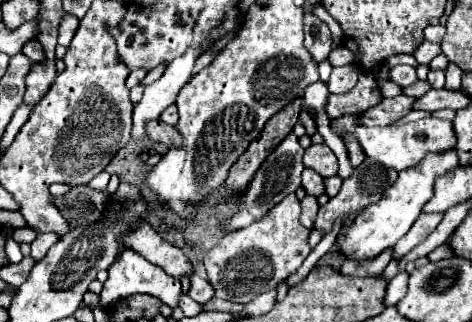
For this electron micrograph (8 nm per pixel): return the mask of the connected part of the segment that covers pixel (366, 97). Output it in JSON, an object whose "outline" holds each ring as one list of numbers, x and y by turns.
{"outline":[[360,73,360,79,356,87,348,93,342,95,328,95,328,103,324,111,328,113,330,119,338,119,342,115,354,115,354,113,364,113,366,109,378,105,382,101,380,91,376,89,374,77,370,73]]}

